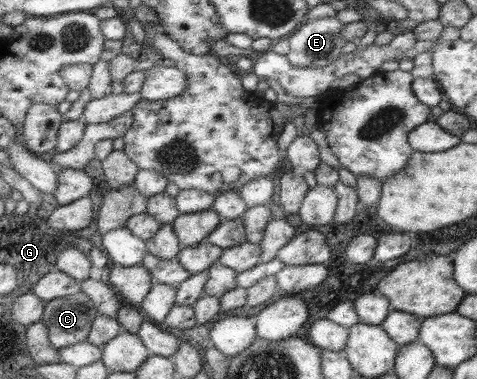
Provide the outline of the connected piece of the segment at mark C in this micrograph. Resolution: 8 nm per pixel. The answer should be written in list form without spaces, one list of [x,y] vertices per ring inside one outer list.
[[[77,292],[47,302],[40,320],[48,331],[49,343],[58,350],[86,341],[97,316],[91,300]]]

